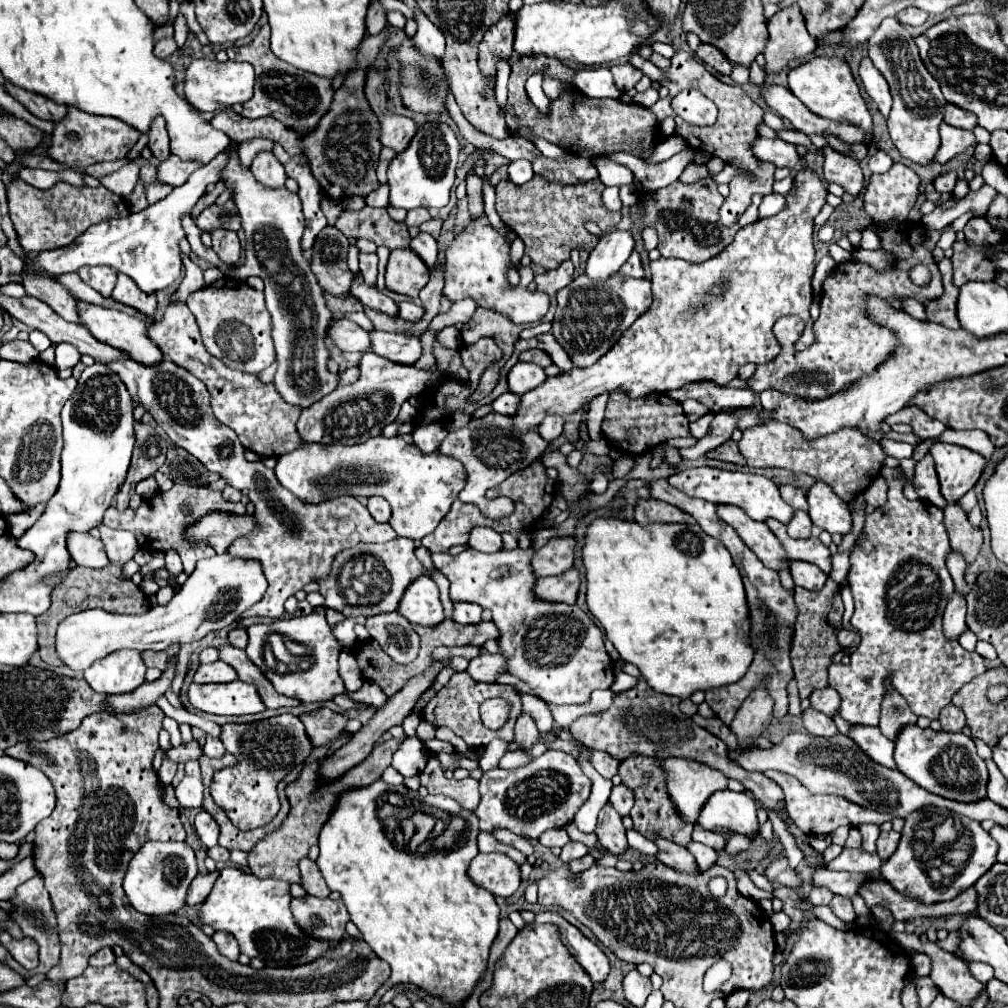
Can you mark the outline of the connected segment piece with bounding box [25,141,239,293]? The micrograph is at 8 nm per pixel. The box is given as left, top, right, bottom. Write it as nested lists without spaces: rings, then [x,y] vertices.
[[[231,141],[227,151],[219,153],[213,161],[197,169],[185,185],[179,185],[167,195],[165,199],[145,207],[139,213],[131,213],[129,217],[119,217],[119,219],[109,219],[91,225],[73,245],[53,249],[53,251],[43,251],[37,255],[35,265],[25,265],[25,271],[37,273],[37,275],[61,275],[61,273],[71,273],[77,271],[83,265],[109,265],[119,273],[129,275],[143,291],[155,293],[159,289],[167,289],[179,279],[179,273],[183,269],[181,263],[181,249],[179,243],[185,237],[181,217],[191,213],[199,197],[205,193],[209,183],[217,183],[221,177],[221,171],[225,169],[227,161],[239,151],[239,143]]]

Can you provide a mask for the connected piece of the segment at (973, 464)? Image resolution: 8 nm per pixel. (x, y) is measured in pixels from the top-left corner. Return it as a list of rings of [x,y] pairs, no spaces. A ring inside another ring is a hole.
[[[933,443],[929,455],[935,461],[935,469],[941,483],[941,493],[947,503],[955,503],[963,497],[979,479],[985,465],[985,457],[979,453],[951,443]]]

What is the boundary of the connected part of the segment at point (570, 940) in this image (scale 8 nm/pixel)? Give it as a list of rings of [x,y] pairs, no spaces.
[[[555,911],[535,913],[535,921],[529,923],[529,925],[541,925],[541,923],[555,923],[559,927],[563,943],[569,947],[571,955],[579,961],[579,965],[587,971],[587,975],[595,983],[607,979],[607,975],[609,975],[609,959],[607,959],[607,955],[593,941],[589,941],[575,925],[565,921]]]

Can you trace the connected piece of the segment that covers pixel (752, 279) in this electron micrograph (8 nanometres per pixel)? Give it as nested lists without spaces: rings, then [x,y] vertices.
[[[801,169],[795,187],[787,195],[787,207],[767,219],[759,219],[747,227],[741,227],[731,245],[727,245],[725,253],[717,257],[693,265],[681,259],[657,259],[651,261],[651,291],[653,303],[651,307],[621,335],[621,341],[613,345],[613,349],[597,361],[597,365],[585,369],[571,369],[569,373],[559,373],[555,377],[547,377],[543,385],[521,395],[519,409],[515,415],[509,415],[513,421],[513,429],[529,431],[537,429],[539,423],[549,415],[569,417],[573,411],[581,409],[583,403],[591,401],[603,391],[625,389],[629,397],[645,397],[653,393],[665,393],[671,389],[679,389],[691,381],[711,379],[719,385],[727,385],[737,377],[739,367],[745,363],[769,363],[779,355],[781,345],[773,335],[773,325],[783,315],[799,313],[805,323],[805,331],[795,343],[795,347],[807,349],[813,343],[813,319],[809,317],[809,305],[813,301],[811,277],[815,269],[815,247],[813,247],[813,219],[825,205],[827,189],[819,181],[819,177],[809,169]]]

